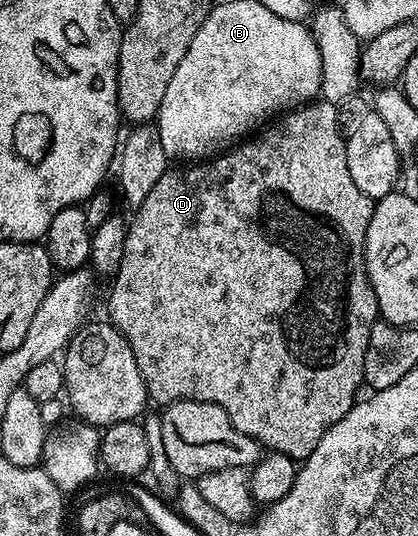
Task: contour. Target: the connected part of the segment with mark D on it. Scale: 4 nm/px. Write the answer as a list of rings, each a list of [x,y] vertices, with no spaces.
[[[313,100],[285,112],[272,123],[277,125],[269,124],[260,131],[265,133],[257,132],[248,139],[253,141],[245,140],[240,143],[245,145],[237,144],[232,147],[237,149],[224,151],[229,153],[221,152],[203,163],[176,167],[180,169],[169,168],[131,218],[122,263],[111,278],[112,294],[108,297],[107,316],[112,326],[124,336],[126,343],[130,343],[130,351],[134,351],[138,371],[142,371],[148,396],[153,402],[205,401],[221,405],[230,423],[234,423],[242,435],[250,435],[250,439],[257,441],[265,450],[290,455],[297,463],[310,456],[328,428],[338,423],[342,415],[346,415],[346,411],[356,404],[356,392],[364,385],[364,360],[370,331],[378,320],[376,296],[364,266],[366,227],[370,227],[374,203],[362,195],[354,179],[350,179],[350,167],[346,167],[346,137],[343,132],[340,134],[336,109],[333,102]]]

